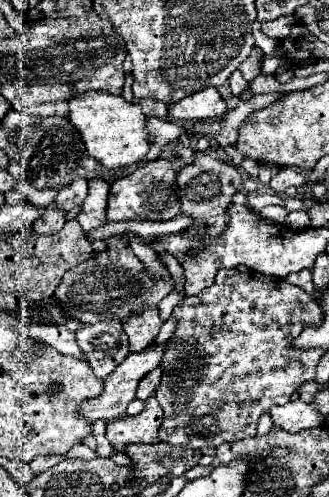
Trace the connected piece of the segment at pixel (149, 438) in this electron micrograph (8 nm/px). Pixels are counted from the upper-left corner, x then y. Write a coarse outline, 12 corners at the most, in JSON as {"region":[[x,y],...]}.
{"region":[[151,396],[137,416],[107,424],[115,452],[157,444],[163,412]]}

